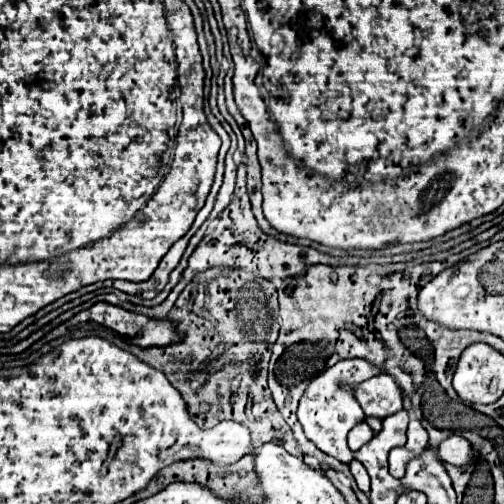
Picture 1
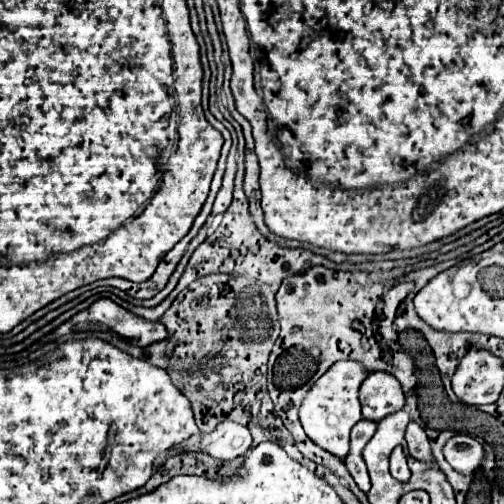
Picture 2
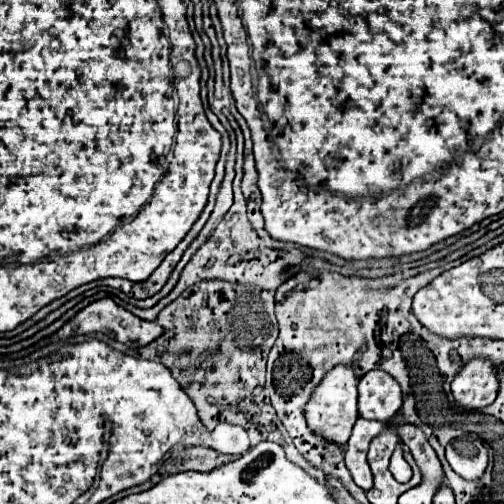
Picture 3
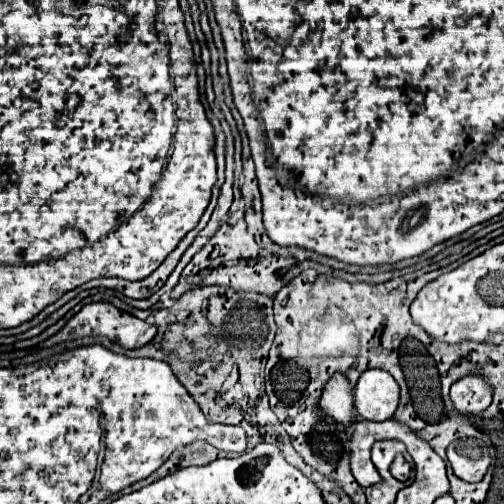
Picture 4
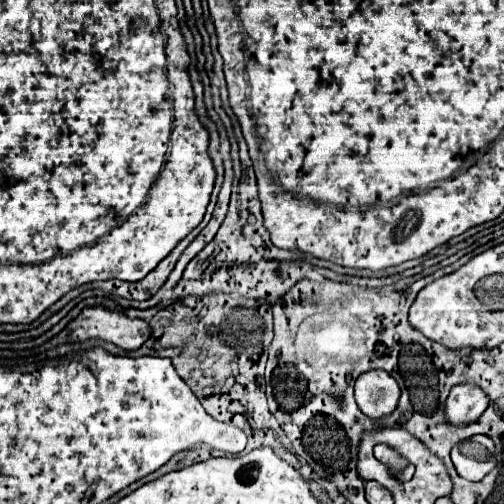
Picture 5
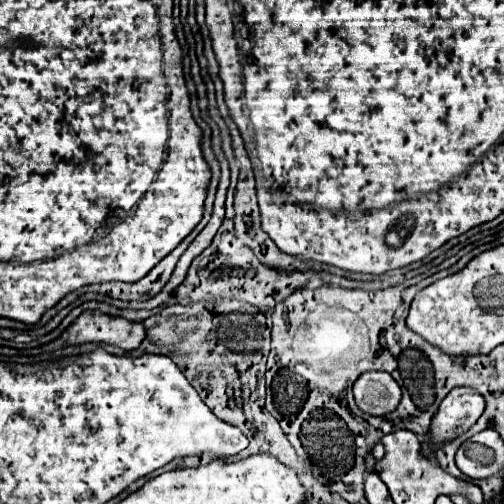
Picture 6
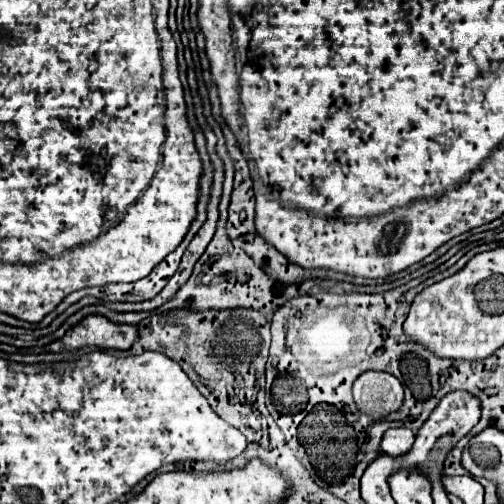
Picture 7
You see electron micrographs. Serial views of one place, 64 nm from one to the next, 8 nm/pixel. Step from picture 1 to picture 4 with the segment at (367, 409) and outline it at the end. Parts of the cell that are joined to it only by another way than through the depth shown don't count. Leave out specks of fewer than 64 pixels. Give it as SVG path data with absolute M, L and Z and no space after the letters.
M366 370L354 388L354 406L364 420L388 420L398 408L400 386L386 370Z

